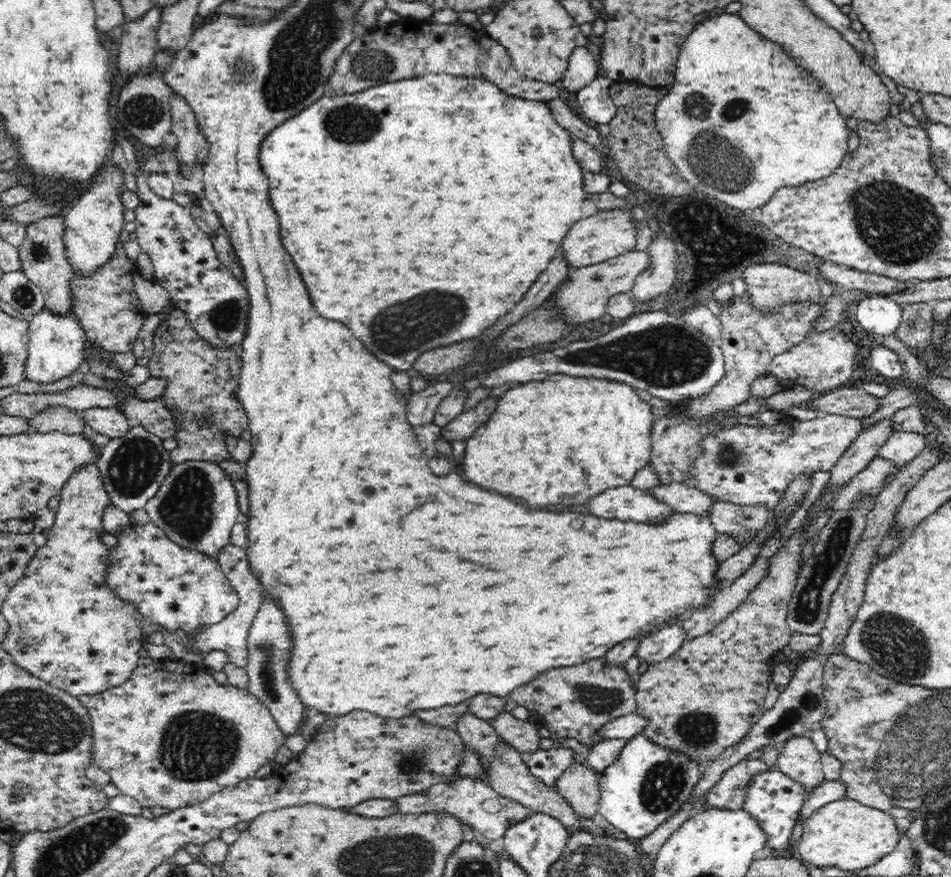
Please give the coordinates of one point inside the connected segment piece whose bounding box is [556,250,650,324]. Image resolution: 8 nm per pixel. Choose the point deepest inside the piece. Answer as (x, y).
(584, 297)

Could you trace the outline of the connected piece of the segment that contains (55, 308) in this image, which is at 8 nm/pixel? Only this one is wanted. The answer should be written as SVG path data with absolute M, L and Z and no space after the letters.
M57 215L44 217L40 222L27 226L24 243L18 247L21 270L42 291L45 298L46 311L54 315L73 315L70 281L74 268L69 263L68 250L65 246L65 218Z

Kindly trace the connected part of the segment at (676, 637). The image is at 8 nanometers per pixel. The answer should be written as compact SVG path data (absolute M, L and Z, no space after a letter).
M670 624L654 631L640 640L636 657L650 665L666 660L666 657L675 654L686 640L685 628L680 624Z

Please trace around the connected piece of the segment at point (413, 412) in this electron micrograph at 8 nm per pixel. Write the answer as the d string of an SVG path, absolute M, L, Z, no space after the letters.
M440 382L427 386L425 390L411 393L406 400L406 418L414 426L422 426L433 422L435 410L443 398L448 396L454 384L452 382Z

